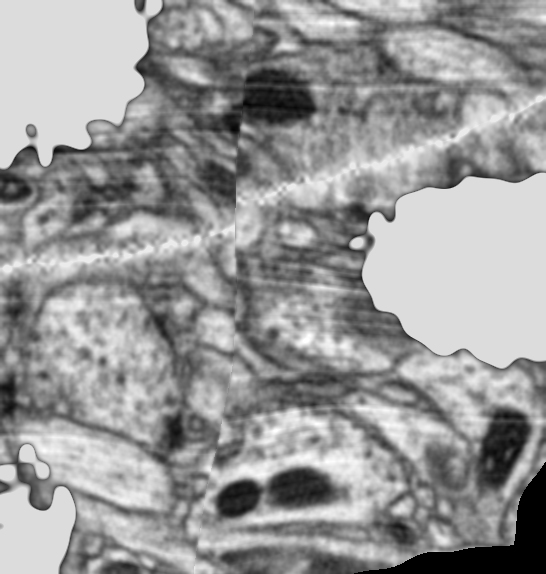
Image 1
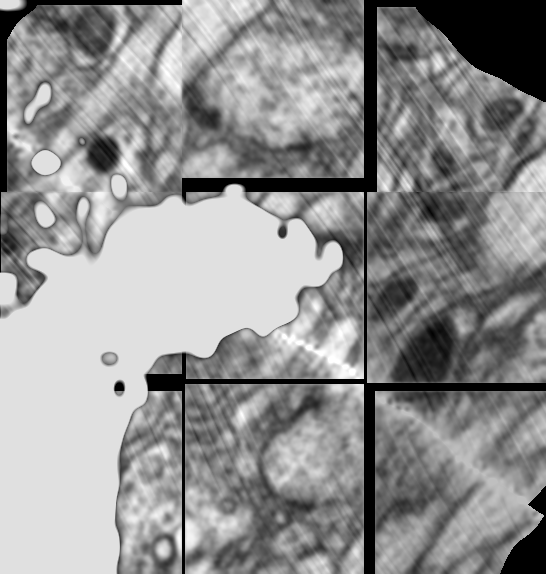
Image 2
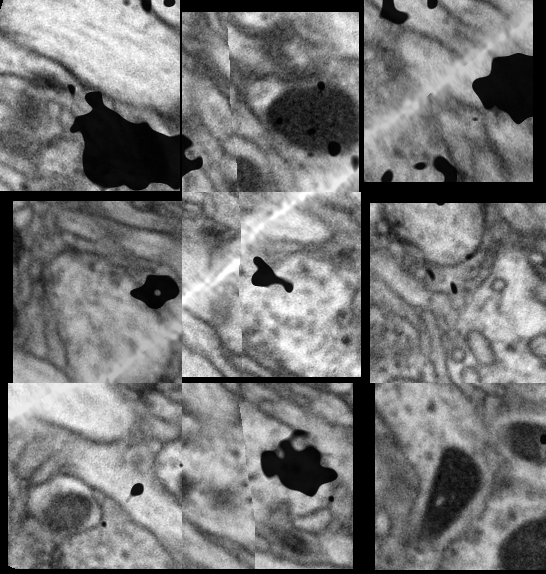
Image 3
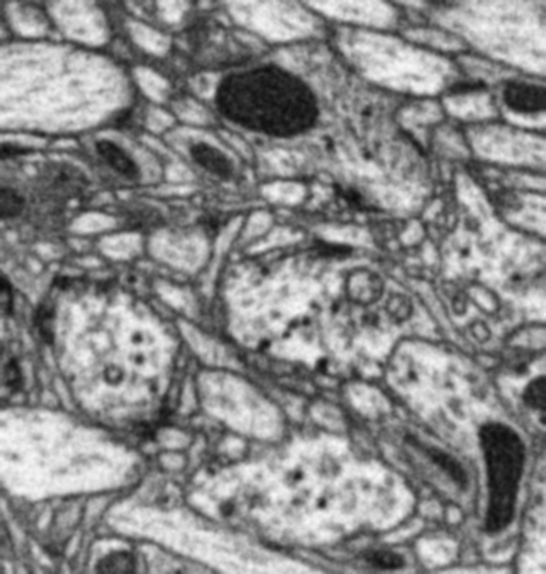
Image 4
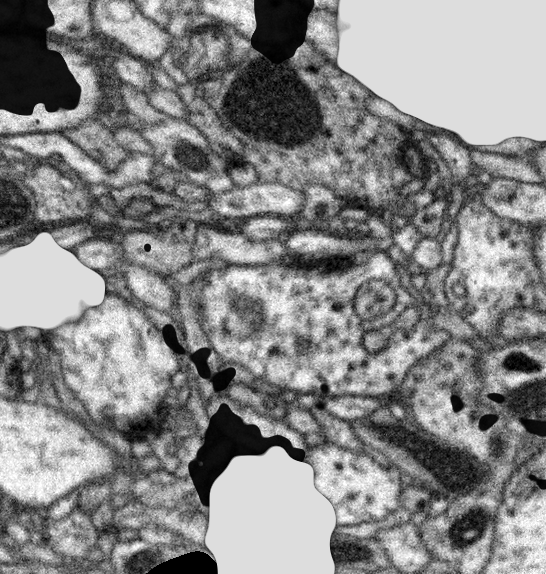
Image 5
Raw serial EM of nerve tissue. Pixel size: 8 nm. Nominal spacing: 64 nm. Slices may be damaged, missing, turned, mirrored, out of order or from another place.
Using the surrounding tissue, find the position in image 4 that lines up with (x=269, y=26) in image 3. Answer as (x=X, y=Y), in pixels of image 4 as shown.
(x=190, y=21)

